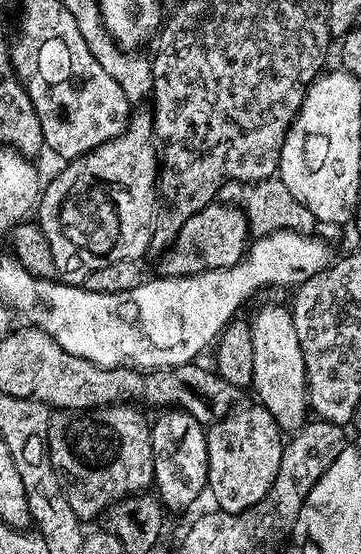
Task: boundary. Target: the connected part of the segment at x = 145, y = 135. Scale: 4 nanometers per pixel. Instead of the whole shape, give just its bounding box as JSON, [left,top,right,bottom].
[36,111,160,285]

